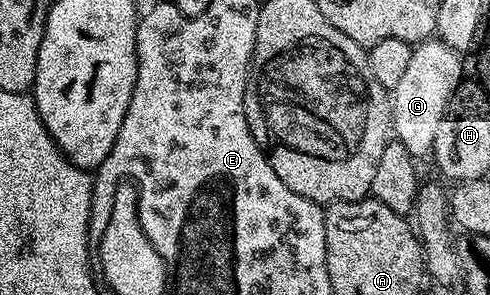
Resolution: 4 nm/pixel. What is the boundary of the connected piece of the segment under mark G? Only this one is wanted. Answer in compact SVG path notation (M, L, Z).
M429 39L419 42L410 55L410 63L402 79L390 91L391 132L395 140L406 147L413 159L427 158L434 147L434 134L442 121L444 108L452 92L465 80L461 54L451 49L444 41Z

